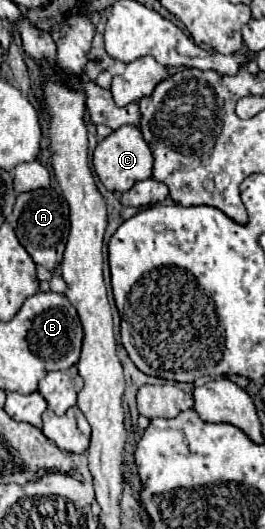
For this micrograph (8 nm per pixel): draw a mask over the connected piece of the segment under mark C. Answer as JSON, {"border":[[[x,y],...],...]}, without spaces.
{"border":[[[124,125],[122,129],[114,131],[110,137],[102,139],[94,149],[94,171],[98,173],[100,181],[108,191],[124,193],[134,187],[134,183],[152,177],[154,157],[148,143],[142,137],[142,131],[134,125]]]}

